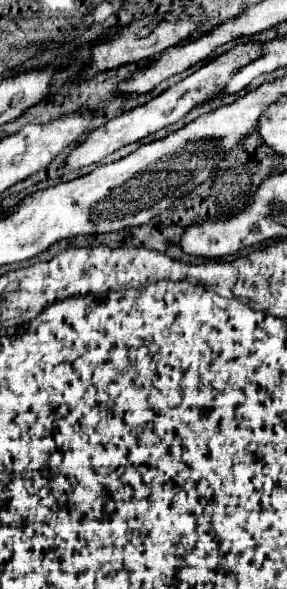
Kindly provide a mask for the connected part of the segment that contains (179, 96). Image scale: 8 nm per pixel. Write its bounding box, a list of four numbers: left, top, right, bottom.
[66,43,262,169]

